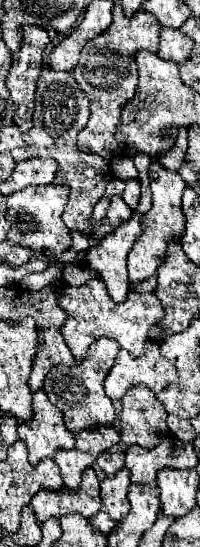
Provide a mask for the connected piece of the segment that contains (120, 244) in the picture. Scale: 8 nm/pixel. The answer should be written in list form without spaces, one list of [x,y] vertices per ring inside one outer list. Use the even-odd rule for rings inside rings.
[[[142,212],[132,214],[130,220],[116,226],[110,234],[102,236],[84,254],[84,266],[98,272],[98,278],[106,284],[108,294],[114,302],[124,302],[128,296],[128,272],[126,256],[142,234]]]

